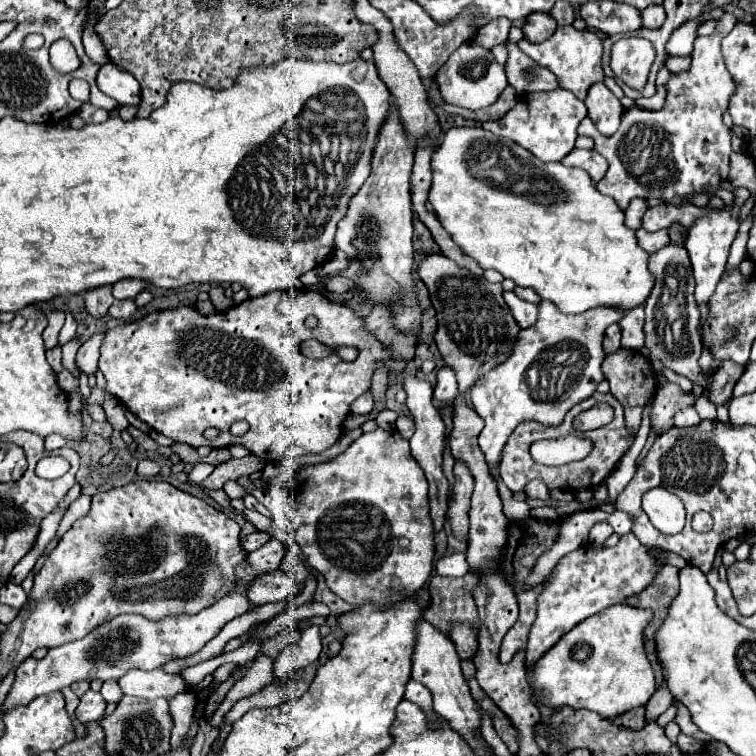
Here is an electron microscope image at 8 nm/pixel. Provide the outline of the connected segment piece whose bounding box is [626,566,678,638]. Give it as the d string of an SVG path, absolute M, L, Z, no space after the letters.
M664 566L660 570L660 576L656 576L656 580L652 580L652 584L626 600L626 604L634 606L634 608L648 608L652 610L652 620L644 630L646 638L654 638L656 630L660 628L666 612L668 612L668 604L676 598L678 592L678 568L674 566Z

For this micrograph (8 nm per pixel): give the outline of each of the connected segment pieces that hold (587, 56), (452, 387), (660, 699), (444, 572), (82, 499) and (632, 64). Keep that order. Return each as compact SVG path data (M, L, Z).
M560 26L546 42L532 44L528 40L520 40L518 46L536 64L540 64L540 66L548 68L550 72L554 72L554 76L558 78L560 88L570 90L580 100L586 98L586 92L588 92L588 88L592 84L604 80L604 70L602 70L602 40L592 30L576 30L572 26Z
M444 366L438 370L438 382L434 386L434 398L444 404L444 406L454 406L456 398L458 398L458 384L456 384L456 376L454 372Z
M663 678L661 687L654 693L645 706L645 720L650 723L663 714L672 704L673 697L666 686L666 679Z
M450 554L438 560L436 574L438 576L462 576L462 566L466 566L464 554Z
M81 494L80 497L70 505L64 518L62 518L58 530L56 531L55 538L61 539L76 520L84 517L89 512L90 506L91 497Z
M622 38L612 48L610 66L614 74L634 90L644 88L654 60L654 48L644 38Z

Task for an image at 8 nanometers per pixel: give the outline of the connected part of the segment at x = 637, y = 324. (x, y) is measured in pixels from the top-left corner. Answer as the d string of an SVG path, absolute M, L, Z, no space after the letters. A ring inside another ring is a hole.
M638 308L638 312L628 312L620 322L622 332L622 346L630 350L642 350L644 348L644 310Z

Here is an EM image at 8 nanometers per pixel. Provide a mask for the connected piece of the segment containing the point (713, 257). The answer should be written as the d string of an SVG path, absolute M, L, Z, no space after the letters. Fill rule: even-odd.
M726 204L720 210L710 208L708 214L698 218L694 222L694 226L688 230L686 250L690 254L690 262L692 262L692 270L694 270L694 278L696 278L696 300L698 300L698 304L708 302L716 284L720 282L720 276L726 270L730 244L736 238L738 226L740 226L740 220L738 220L738 216L732 216L732 204Z

